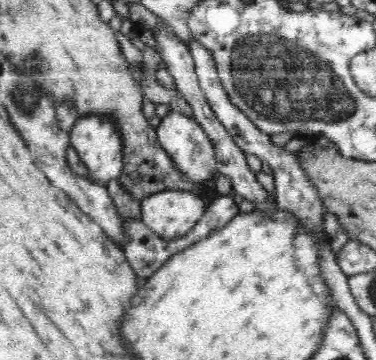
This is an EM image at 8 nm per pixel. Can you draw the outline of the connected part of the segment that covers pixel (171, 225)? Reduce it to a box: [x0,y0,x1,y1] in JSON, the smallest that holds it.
[141,190,205,239]

